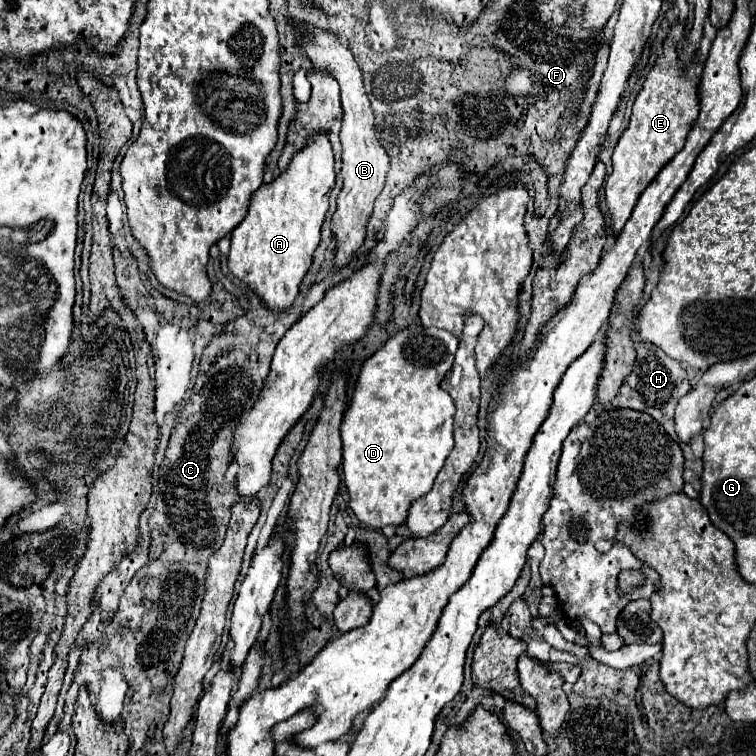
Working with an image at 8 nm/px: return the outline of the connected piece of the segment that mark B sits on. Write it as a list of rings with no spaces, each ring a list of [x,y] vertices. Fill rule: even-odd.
[[[312,29],[312,33],[304,35],[302,39],[304,39],[302,49],[310,57],[312,65],[320,71],[328,71],[330,75],[334,75],[338,85],[340,85],[340,101],[342,101],[342,111],[344,111],[342,133],[340,133],[342,163],[344,163],[342,165],[344,187],[338,193],[336,211],[332,215],[332,235],[336,239],[334,267],[340,271],[342,267],[346,267],[352,261],[354,253],[364,243],[366,225],[368,225],[368,219],[372,215],[372,205],[384,187],[390,163],[388,163],[388,155],[386,155],[384,147],[376,141],[372,107],[370,107],[370,101],[368,101],[366,91],[364,91],[360,67],[354,61],[350,49],[344,47],[338,37],[334,37],[328,31],[322,31],[322,29]]]

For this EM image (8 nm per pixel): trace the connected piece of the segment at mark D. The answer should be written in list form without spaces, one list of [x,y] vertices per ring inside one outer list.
[[[418,323],[398,331],[372,357],[368,357],[358,373],[350,405],[344,413],[342,437],[342,473],[350,497],[350,509],[356,519],[372,529],[386,525],[402,525],[408,517],[410,505],[426,495],[452,451],[452,421],[454,401],[448,391],[440,389],[440,381],[450,371],[458,339],[444,329],[422,327]]]

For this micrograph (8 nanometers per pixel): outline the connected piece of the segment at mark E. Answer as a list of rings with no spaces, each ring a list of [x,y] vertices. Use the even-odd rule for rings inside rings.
[[[674,23],[664,39],[662,53],[658,55],[654,67],[650,69],[642,85],[642,91],[636,95],[630,125],[614,149],[614,171],[606,181],[606,201],[614,233],[622,231],[640,193],[652,183],[658,171],[684,147],[686,135],[698,119],[698,75],[694,73],[696,61],[690,63],[690,71],[682,71],[676,51],[680,39],[682,23]]]

